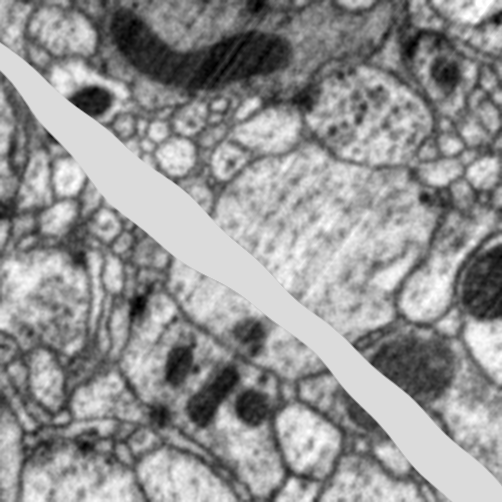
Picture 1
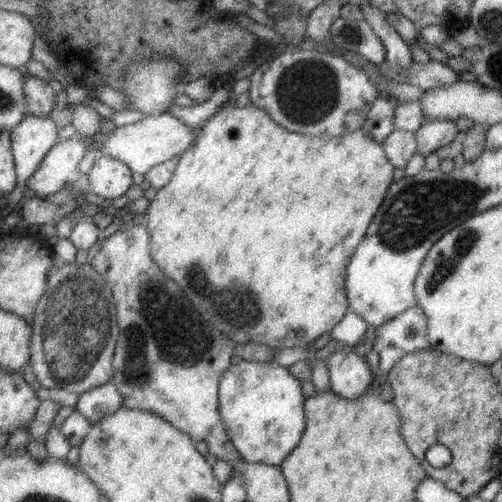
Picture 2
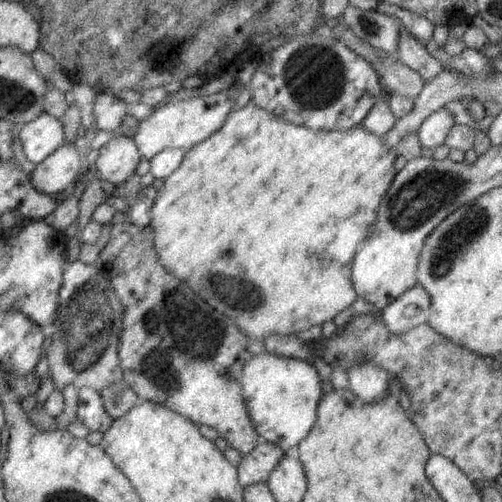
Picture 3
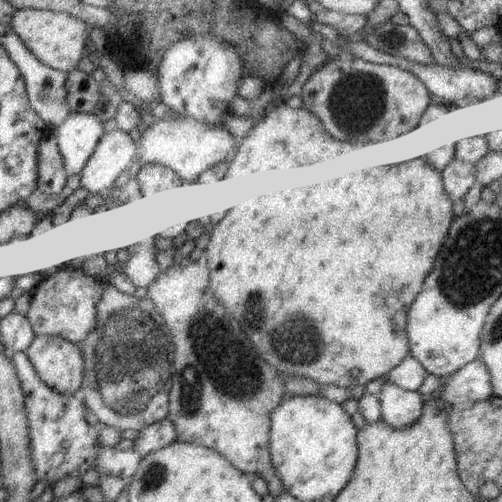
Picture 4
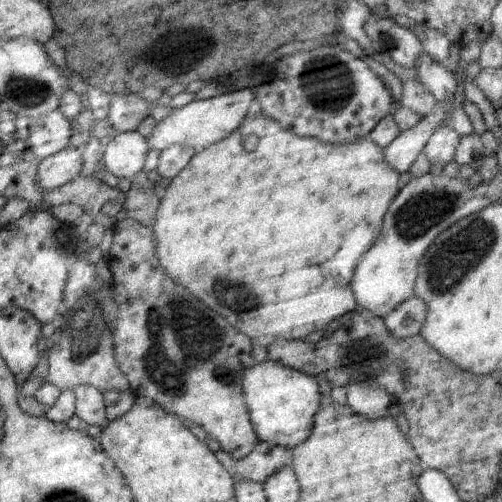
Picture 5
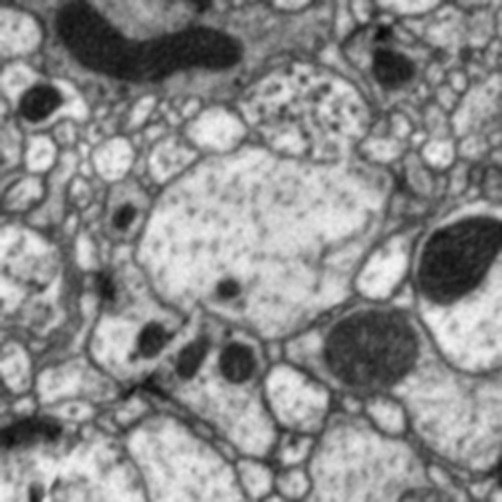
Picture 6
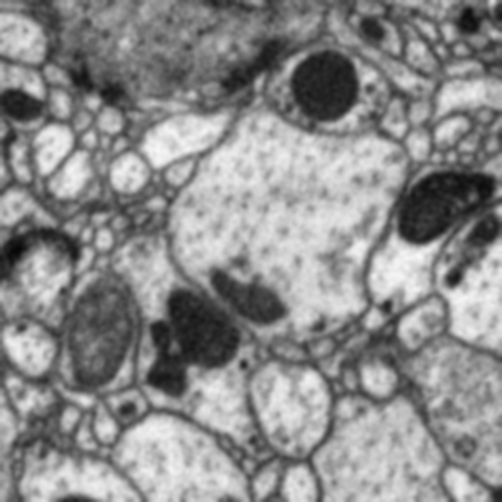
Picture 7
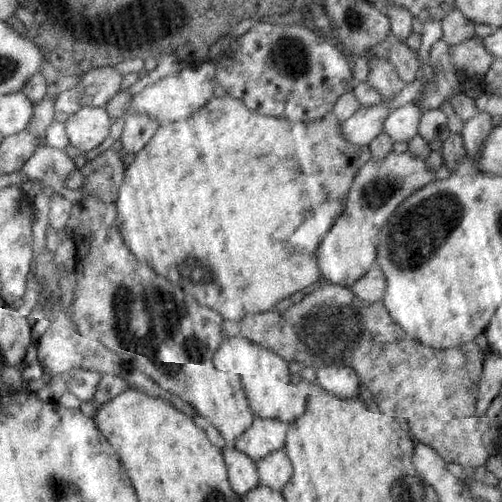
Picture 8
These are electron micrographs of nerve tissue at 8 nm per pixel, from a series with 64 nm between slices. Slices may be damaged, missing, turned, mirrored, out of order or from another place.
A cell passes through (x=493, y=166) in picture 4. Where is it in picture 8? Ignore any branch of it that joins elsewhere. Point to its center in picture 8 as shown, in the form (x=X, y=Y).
(x=402, y=124)

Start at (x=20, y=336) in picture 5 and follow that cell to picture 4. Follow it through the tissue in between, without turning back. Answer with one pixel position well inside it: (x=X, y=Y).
(x=58, y=362)

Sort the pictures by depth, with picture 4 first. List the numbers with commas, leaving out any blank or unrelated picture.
4, 2, 7, 3, 5, 8, 1, 6

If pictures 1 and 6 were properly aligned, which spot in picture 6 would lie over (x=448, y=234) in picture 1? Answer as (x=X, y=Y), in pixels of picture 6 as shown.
(x=406, y=210)

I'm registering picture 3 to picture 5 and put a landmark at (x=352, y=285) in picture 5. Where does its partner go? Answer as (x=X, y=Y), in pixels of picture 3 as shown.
(x=349, y=277)

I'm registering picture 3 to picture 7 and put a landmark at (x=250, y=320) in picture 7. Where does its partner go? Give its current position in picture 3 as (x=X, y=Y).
(x=238, y=310)

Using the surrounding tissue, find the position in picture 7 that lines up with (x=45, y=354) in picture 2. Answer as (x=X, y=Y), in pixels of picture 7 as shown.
(x=71, y=355)

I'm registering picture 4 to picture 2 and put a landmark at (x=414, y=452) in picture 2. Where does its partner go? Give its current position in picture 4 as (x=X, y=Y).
(x=465, y=486)

